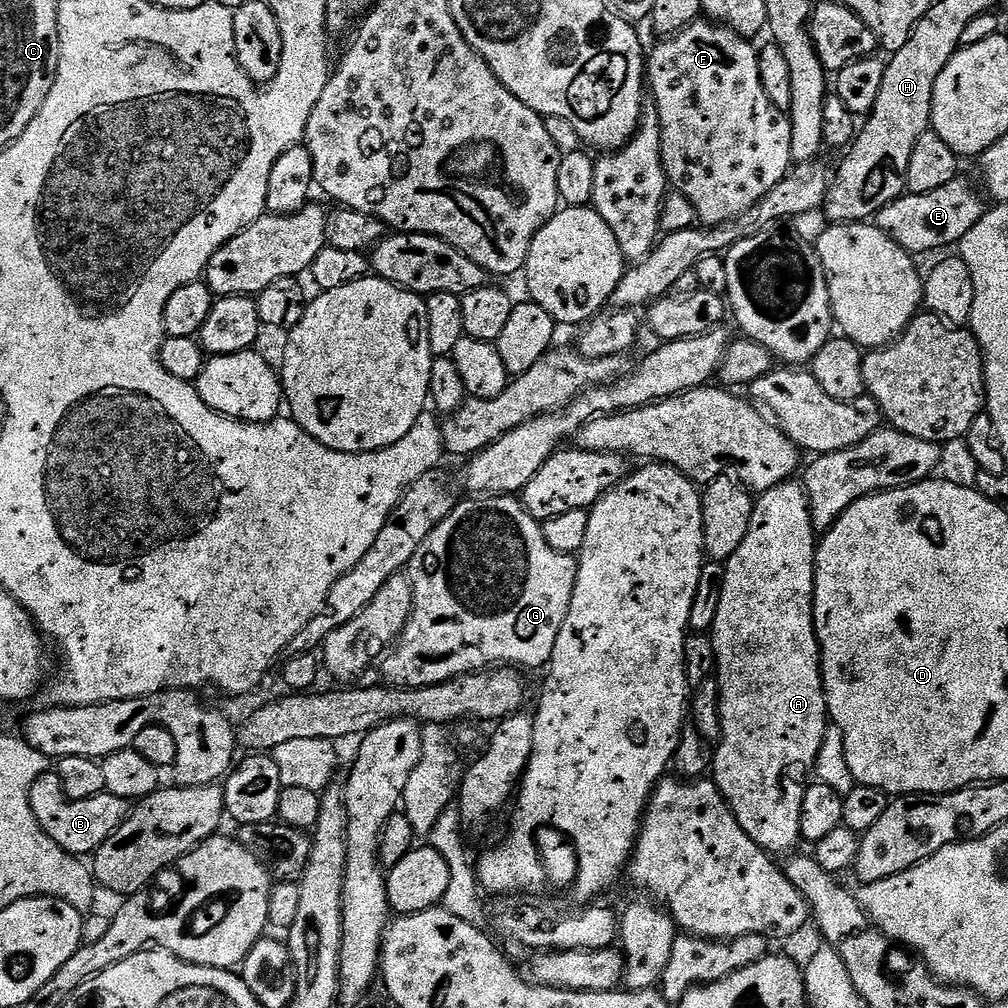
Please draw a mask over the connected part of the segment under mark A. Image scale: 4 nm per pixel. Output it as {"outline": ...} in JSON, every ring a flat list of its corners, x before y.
{"outline":[[790,479,770,490,759,493,754,500,746,538,742,538,742,546,738,546,738,550,734,550,734,554,724,564,726,586,722,586,722,602,718,602,718,618,714,618,714,626,710,633,716,655,714,679,720,685,720,744,716,747,716,757,712,760,710,776,716,789,723,794,724,801,734,814,738,826,742,826,742,830,746,830,748,837,769,854,791,853,795,849,792,847,798,842,801,843,802,798,805,787,816,767,823,736,830,725,828,703,824,697,824,673,820,670,820,643,816,637,816,623,812,613,814,590,816,589,817,543,818,533,812,524,812,512,808,509,808,493,805,492,803,483]]}

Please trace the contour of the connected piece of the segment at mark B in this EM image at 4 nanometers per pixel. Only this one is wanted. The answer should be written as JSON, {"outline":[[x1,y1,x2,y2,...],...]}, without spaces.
{"outline":[[45,774,36,779,30,790,30,806,44,833,63,852,77,858,91,857,102,846,102,842,106,842,106,838,118,830,120,823,127,820,129,814,125,801,119,800,117,796,101,794,85,800,67,799,55,774]]}

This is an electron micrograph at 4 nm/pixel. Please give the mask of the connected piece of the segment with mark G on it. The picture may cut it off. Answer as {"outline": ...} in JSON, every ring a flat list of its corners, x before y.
{"outline":[[515,495,468,499,472,500,461,499,453,508,452,513,442,522,438,522,438,526,434,526,434,530,430,530,426,542,422,542,422,546,418,546,418,550,414,554,410,565,412,614,409,616,408,623,405,624,404,630,400,633,394,647,383,657,383,660,385,660,380,672,384,675,383,683,385,685,394,688,426,688,435,684,442,684,447,680,467,676,470,672,468,652,476,660,485,660,488,663,485,665,488,666,519,666,524,670,529,670,528,668,543,669,552,658,554,642,558,638,558,630,562,630,562,622,566,622,566,614,570,610,570,598,574,594,577,557,558,554,558,550,554,550,550,546,550,542,546,542,541,521,535,520]]}

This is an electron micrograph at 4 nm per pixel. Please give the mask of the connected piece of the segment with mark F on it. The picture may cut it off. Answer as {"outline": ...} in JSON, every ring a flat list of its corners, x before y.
{"outline":[[701,18,696,23,691,24,688,28,683,28,681,32,676,33,659,41,661,44,656,49,649,51,646,56,646,84,650,89,650,100,656,103,654,114,660,120,660,137,662,138,662,160,664,162,664,173,668,175,669,185,675,191,680,192,686,198,690,198,690,206,694,206,696,219,704,226,717,226,719,224,729,224,732,220,745,216,753,206,760,202,760,199,778,182,782,182,785,176,789,175,793,167,792,158,792,122,785,113,780,112,766,98,766,90,762,90,762,78,758,62,760,53,757,45,751,39,739,36,733,28,717,26,707,19]]}

